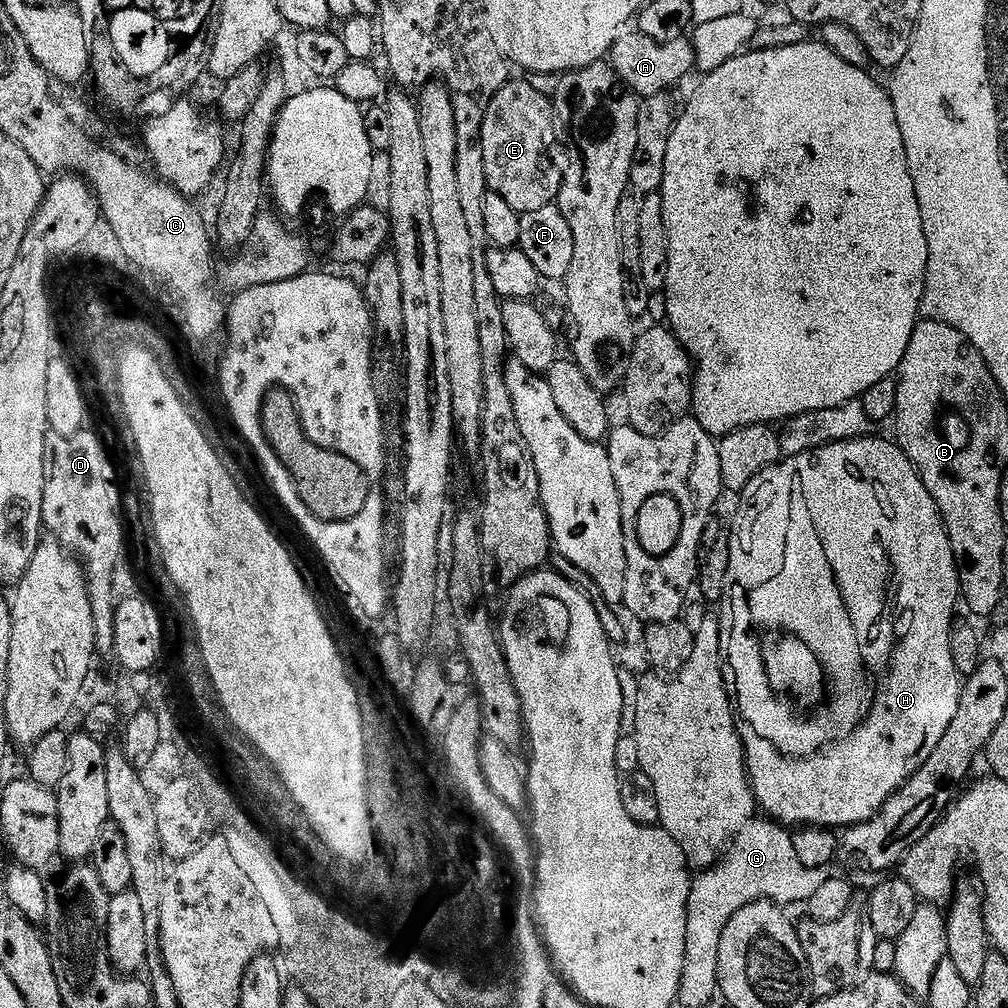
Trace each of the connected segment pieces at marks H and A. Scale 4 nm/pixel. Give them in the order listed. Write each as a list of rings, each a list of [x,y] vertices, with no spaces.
[[[857,399],[857,400],[852,400],[852,401],[850,401],[850,402],[849,402],[849,403],[848,403],[848,404],[846,404],[846,405],[845,405],[845,406],[843,406],[843,407],[838,407],[838,408],[832,408],[832,409],[822,409],[822,410],[814,410],[814,411],[813,411],[813,412],[810,412],[810,413],[802,413],[802,414],[798,414],[798,415],[797,415],[797,416],[796,416],[796,417],[790,417],[790,418],[789,418],[789,419],[788,419],[788,420],[785,420],[785,421],[783,421],[783,424],[782,424],[782,427],[781,427],[781,428],[780,428],[780,429],[779,429],[779,433],[780,433],[780,450],[781,450],[781,453],[783,453],[783,455],[784,455],[784,456],[785,456],[785,457],[787,457],[787,458],[784,458],[784,459],[781,459],[781,461],[780,461],[780,463],[778,463],[778,464],[774,464],[774,465],[772,465],[772,467],[771,467],[771,468],[767,468],[767,469],[766,469],[766,470],[762,470],[762,474],[758,474],[758,475],[757,475],[757,476],[756,476],[756,477],[754,477],[754,479],[753,479],[753,480],[752,480],[752,481],[751,481],[751,482],[750,482],[750,486],[746,486],[746,487],[745,487],[745,488],[744,488],[744,490],[743,490],[743,492],[741,492],[741,493],[739,493],[739,496],[738,496],[738,500],[740,500],[740,509],[738,509],[738,510],[737,510],[737,512],[736,512],[736,521],[734,521],[734,522],[733,522],[733,524],[732,524],[732,532],[731,532],[731,531],[730,531],[730,535],[729,535],[729,536],[728,536],[728,541],[729,541],[729,542],[730,542],[730,565],[729,565],[729,569],[728,569],[728,570],[727,570],[727,572],[726,572],[726,590],[725,590],[725,591],[724,591],[724,596],[723,596],[723,598],[722,598],[722,600],[721,600],[721,602],[720,602],[720,607],[722,607],[722,610],[720,610],[720,611],[719,611],[719,614],[718,614],[718,615],[719,615],[719,617],[720,617],[720,633],[721,633],[721,634],[722,634],[722,652],[723,652],[723,660],[724,660],[724,680],[725,680],[725,681],[726,681],[726,683],[727,683],[727,688],[728,688],[728,693],[729,693],[729,695],[732,695],[732,696],[734,696],[734,711],[735,711],[735,713],[736,713],[736,723],[737,723],[737,725],[738,725],[738,727],[739,727],[739,730],[740,730],[740,737],[742,737],[742,739],[744,739],[744,754],[745,754],[745,757],[746,757],[746,759],[747,759],[747,761],[748,761],[748,778],[749,778],[749,780],[751,780],[751,781],[752,781],[752,793],[753,793],[753,794],[754,794],[754,795],[755,795],[755,796],[756,796],[756,803],[757,803],[757,805],[759,805],[759,807],[760,807],[760,808],[761,808],[761,809],[763,809],[763,811],[764,811],[764,808],[765,808],[765,810],[766,810],[766,811],[768,811],[768,812],[769,812],[769,813],[768,813],[768,812],[765,812],[765,813],[767,813],[767,815],[768,815],[768,816],[769,816],[769,817],[771,817],[771,819],[772,819],[772,820],[773,820],[773,821],[776,821],[776,822],[777,822],[777,823],[780,823],[780,824],[781,824],[781,825],[784,825],[784,826],[819,826],[819,827],[821,827],[821,828],[823,828],[823,829],[829,829],[829,830],[845,830],[845,829],[847,829],[847,828],[851,828],[851,826],[853,826],[853,825],[855,825],[855,824],[862,824],[862,823],[865,823],[865,822],[866,822],[866,821],[868,821],[868,820],[872,820],[872,819],[873,819],[873,818],[874,818],[874,817],[875,817],[875,816],[876,816],[876,815],[878,815],[878,814],[879,814],[879,810],[880,810],[880,808],[881,808],[881,807],[882,807],[882,806],[883,806],[883,804],[884,804],[884,803],[885,803],[885,802],[886,802],[886,801],[887,801],[887,800],[888,800],[888,799],[890,799],[890,797],[891,797],[891,796],[892,796],[892,795],[893,795],[893,794],[895,794],[895,792],[896,792],[896,791],[898,791],[898,790],[899,790],[899,789],[900,789],[900,788],[901,788],[901,787],[903,787],[903,785],[904,785],[904,784],[905,784],[905,783],[907,783],[907,781],[908,781],[908,779],[909,779],[909,778],[911,778],[911,776],[912,776],[912,775],[914,775],[914,773],[915,773],[915,772],[916,772],[916,771],[917,771],[917,770],[919,770],[919,767],[920,767],[920,766],[922,766],[922,762],[926,762],[926,758],[930,758],[930,754],[934,754],[934,746],[938,746],[938,742],[942,742],[942,734],[946,734],[946,726],[950,726],[950,722],[954,722],[954,714],[958,714],[958,706],[959,706],[959,705],[960,705],[960,690],[961,690],[961,687],[962,687],[962,677],[961,677],[961,676],[960,676],[960,675],[958,675],[958,674],[957,674],[957,672],[956,672],[956,671],[955,671],[955,670],[954,670],[954,658],[950,658],[950,642],[951,642],[951,641],[952,641],[952,630],[953,630],[953,627],[954,627],[954,621],[955,621],[955,620],[956,620],[956,619],[957,619],[957,617],[956,617],[956,618],[955,618],[955,616],[956,616],[956,604],[957,604],[957,608],[958,608],[958,601],[959,601],[959,600],[960,600],[960,599],[961,599],[961,595],[960,595],[960,571],[958,571],[958,569],[956,569],[956,555],[955,555],[955,554],[954,554],[954,550],[953,550],[953,549],[952,549],[952,543],[951,543],[951,542],[950,542],[950,538],[949,538],[949,537],[948,537],[948,529],[947,529],[947,528],[945,528],[945,527],[944,527],[944,519],[943,519],[943,518],[941,518],[941,516],[940,516],[940,511],[939,511],[939,510],[938,510],[938,506],[937,506],[937,505],[936,505],[936,503],[935,503],[935,502],[934,502],[934,498],[933,498],[933,497],[932,497],[932,495],[931,495],[931,494],[930,494],[930,490],[926,490],[926,486],[925,486],[925,485],[924,485],[924,483],[923,483],[923,482],[922,482],[922,478],[921,478],[921,477],[920,477],[920,475],[919,475],[919,474],[918,474],[918,470],[917,470],[917,469],[916,469],[916,468],[915,468],[915,466],[914,466],[914,465],[913,465],[913,464],[912,464],[912,463],[911,463],[911,462],[910,462],[910,458],[909,458],[909,457],[908,457],[908,455],[906,455],[906,453],[904,453],[904,452],[903,452],[903,451],[902,451],[902,449],[900,449],[900,445],[899,445],[899,443],[896,443],[896,442],[893,442],[893,441],[892,441],[892,440],[891,440],[891,439],[889,439],[889,440],[890,440],[890,441],[888,441],[888,440],[879,440],[879,438],[878,438],[878,437],[876,437],[876,436],[864,436],[864,435],[866,435],[866,434],[867,434],[867,432],[868,432],[868,431],[870,431],[870,430],[871,430],[871,428],[874,428],[874,422],[873,422],[873,421],[872,421],[872,420],[871,420],[871,419],[870,419],[870,417],[868,417],[868,415],[867,415],[867,414],[866,414],[866,410],[865,410],[865,409],[864,409],[864,406],[863,406],[863,403],[861,403],[861,401],[860,401],[860,400],[859,400],[859,399]]]
[[[628,30],[612,45],[610,63],[627,91],[637,97],[647,98],[667,93],[667,88],[674,87],[688,71],[693,71],[696,68],[696,55],[687,39],[659,44],[657,40],[638,30]]]

